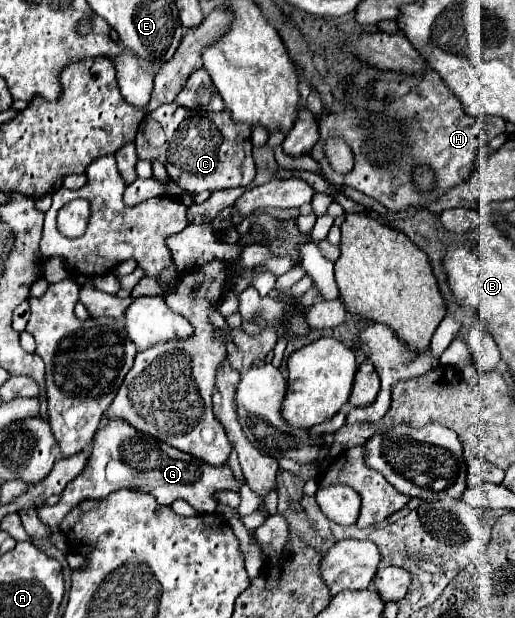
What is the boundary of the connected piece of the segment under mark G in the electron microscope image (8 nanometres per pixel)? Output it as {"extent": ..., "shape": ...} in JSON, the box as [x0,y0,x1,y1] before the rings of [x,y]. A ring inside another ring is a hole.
{"extent":[37,420,245,534],"shape":[[[111,420],[103,428],[99,428],[99,432],[95,434],[95,444],[93,444],[93,452],[91,452],[87,468],[73,482],[69,482],[65,486],[65,490],[61,494],[61,500],[55,506],[45,506],[45,504],[37,506],[37,514],[39,514],[39,520],[45,522],[51,528],[53,534],[61,534],[59,526],[61,526],[63,518],[79,502],[83,502],[87,498],[97,498],[97,500],[105,498],[113,490],[119,490],[119,488],[137,488],[137,490],[149,492],[159,500],[159,504],[167,504],[167,506],[171,502],[183,498],[197,512],[213,514],[215,506],[217,506],[215,494],[221,492],[221,490],[239,490],[243,484],[245,484],[245,480],[237,480],[227,464],[223,464],[223,466],[205,464],[203,460],[199,460],[199,458],[195,458],[191,454],[175,450],[169,444],[163,444],[163,442],[159,442],[159,440],[155,440],[151,436],[145,436],[145,434],[137,432],[133,426],[129,426],[123,420]],[[109,460],[123,462],[135,474],[135,478],[115,482],[115,484],[107,482],[105,466],[107,466]]]}

